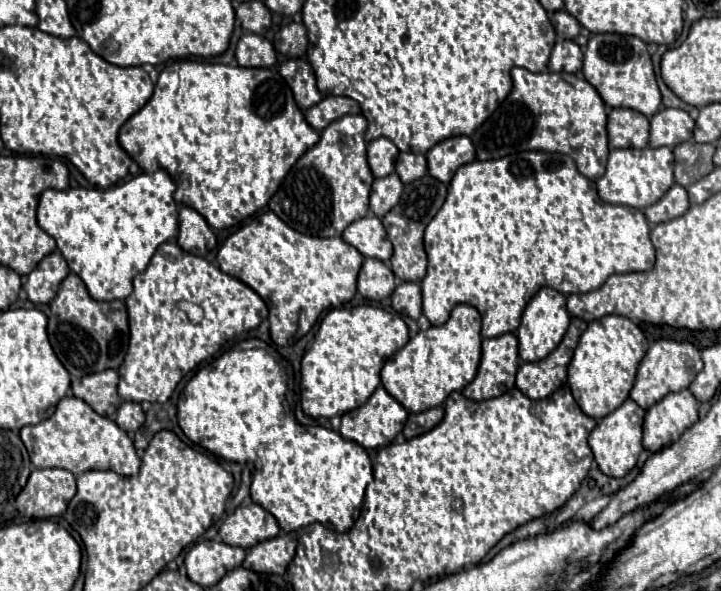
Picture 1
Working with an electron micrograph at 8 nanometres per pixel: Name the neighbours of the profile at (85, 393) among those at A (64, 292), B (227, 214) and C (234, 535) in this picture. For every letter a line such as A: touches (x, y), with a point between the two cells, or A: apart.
A: touches (95, 372)
B: apart
C: apart

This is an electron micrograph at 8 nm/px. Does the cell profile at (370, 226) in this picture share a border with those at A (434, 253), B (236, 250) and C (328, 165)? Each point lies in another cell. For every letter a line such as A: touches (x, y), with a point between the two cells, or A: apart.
A: apart
B: touches (353, 246)
C: touches (352, 222)

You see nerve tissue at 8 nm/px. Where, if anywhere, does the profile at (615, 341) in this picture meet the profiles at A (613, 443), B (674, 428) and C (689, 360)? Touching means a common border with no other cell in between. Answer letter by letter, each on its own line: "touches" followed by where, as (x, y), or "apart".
A: touches (613, 410)
B: apart
C: touches (637, 370)

